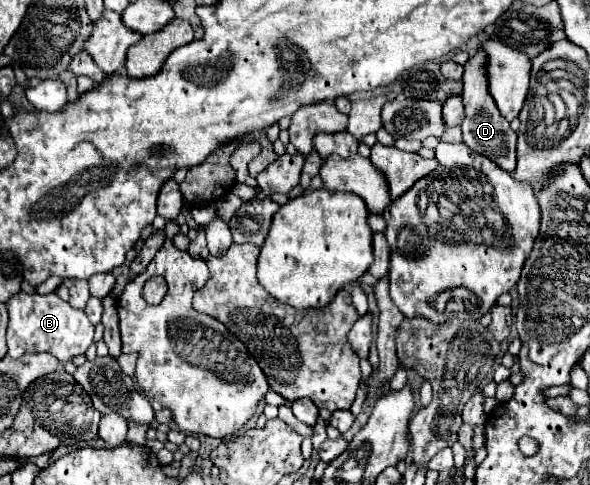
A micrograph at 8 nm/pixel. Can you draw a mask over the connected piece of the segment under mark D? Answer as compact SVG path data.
M479 49L469 61L465 63L463 73L463 105L465 105L465 121L463 121L463 143L479 155L489 157L505 171L515 169L515 143L517 133L509 127L509 121L501 117L491 93L489 93L489 79L487 79L487 53Z

